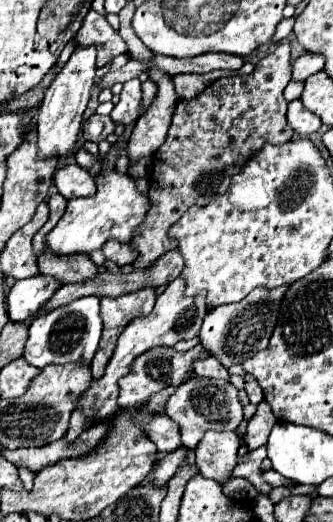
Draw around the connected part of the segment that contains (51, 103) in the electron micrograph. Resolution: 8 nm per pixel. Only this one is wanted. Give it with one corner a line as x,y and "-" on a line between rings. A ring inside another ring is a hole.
76,46
70,60
64,64
64,68
54,76
52,84
46,88
40,112
36,116
36,132
38,132
38,156
54,156
68,158
74,154
76,138
82,124
82,114
88,106
94,78
96,78
96,46

